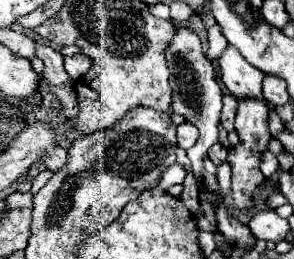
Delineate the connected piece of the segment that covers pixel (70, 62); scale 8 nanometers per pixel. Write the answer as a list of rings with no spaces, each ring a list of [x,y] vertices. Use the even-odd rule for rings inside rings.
[[[80,52],[74,54],[74,56],[64,58],[64,68],[68,70],[68,76],[72,80],[78,80],[80,76],[84,76],[90,70],[90,64],[92,64],[92,60],[88,56],[80,54]]]

